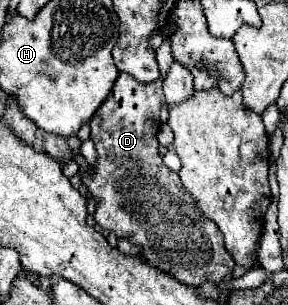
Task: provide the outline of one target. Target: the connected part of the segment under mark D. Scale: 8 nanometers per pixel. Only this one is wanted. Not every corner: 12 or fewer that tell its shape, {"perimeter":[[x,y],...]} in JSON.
{"perimeter":[[119,73],[79,171],[95,221],[179,283],[235,267],[159,155],[161,79]]}

